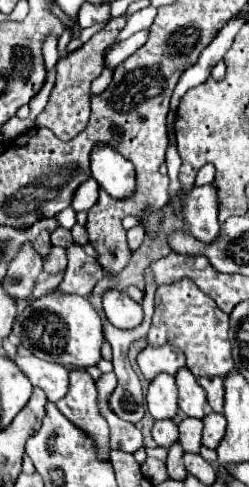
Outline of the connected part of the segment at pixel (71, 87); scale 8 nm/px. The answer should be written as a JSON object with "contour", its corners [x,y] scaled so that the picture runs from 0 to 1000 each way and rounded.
{"contour":[[[502,33],[438,41],[382,74],[365,74],[357,86],[341,86],[317,103],[285,107],[277,115],[245,119],[229,127],[229,168],[213,177],[213,189],[205,189],[205,201],[197,201],[181,226],[149,242],[157,263],[197,263],[237,287],[269,292],[269,287],[301,283],[349,259],[349,251],[357,251],[365,168],[406,152],[414,107],[462,86],[462,78],[494,62],[494,53],[502,53]]]}

